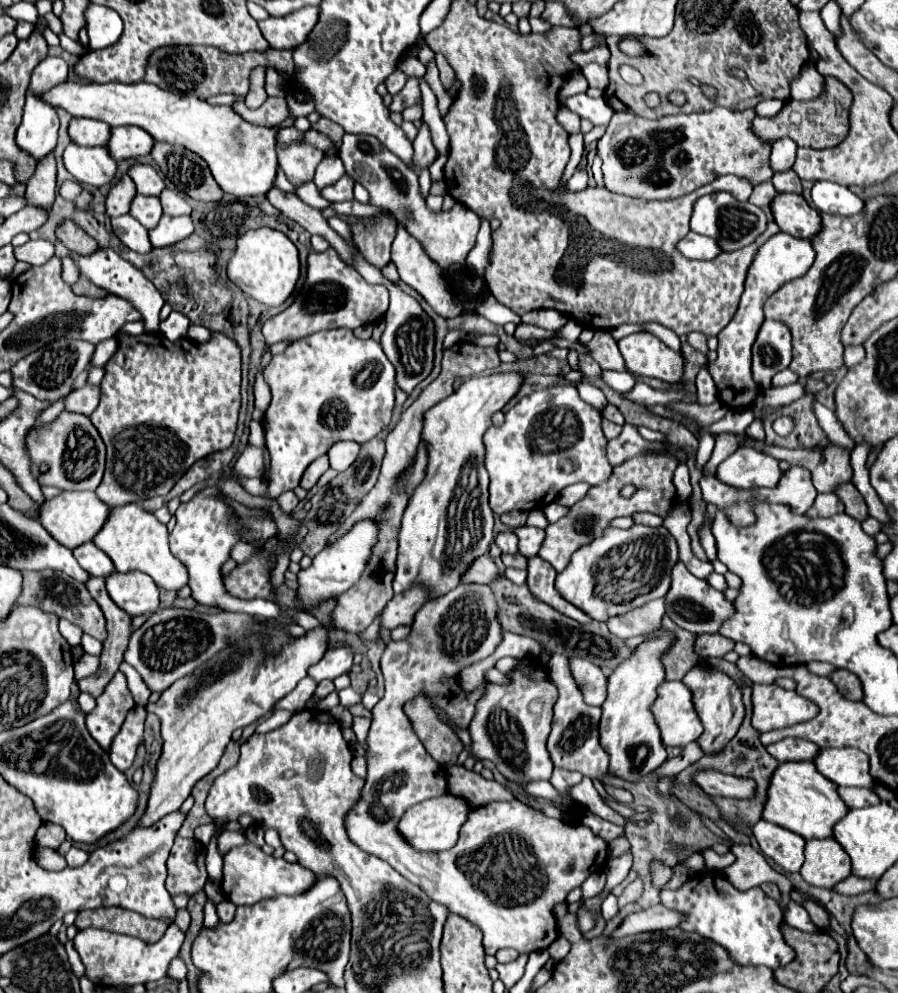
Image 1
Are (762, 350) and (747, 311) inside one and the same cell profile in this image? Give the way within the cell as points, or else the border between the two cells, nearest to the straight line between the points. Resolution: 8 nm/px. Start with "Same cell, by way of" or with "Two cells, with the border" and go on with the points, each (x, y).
Two cells, with the border (760, 390), (753, 379), (751, 371), (751, 351), (765, 319)

